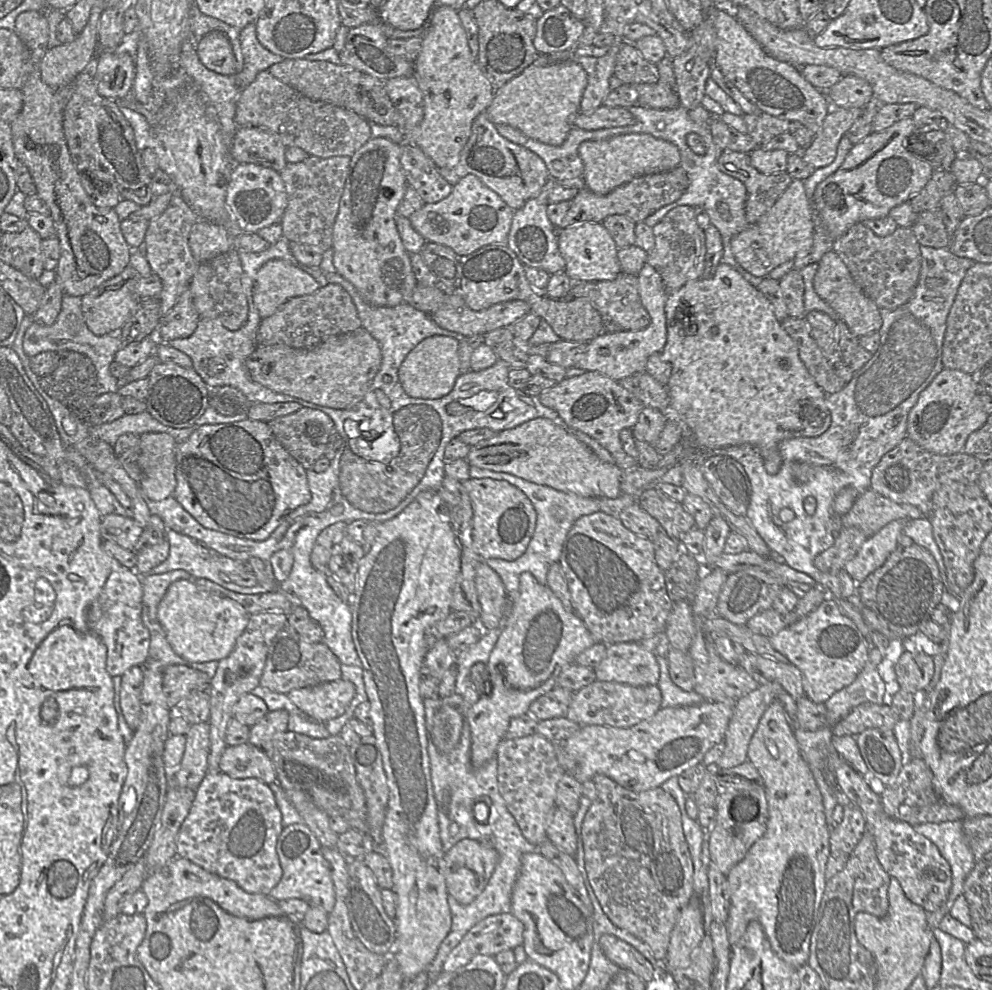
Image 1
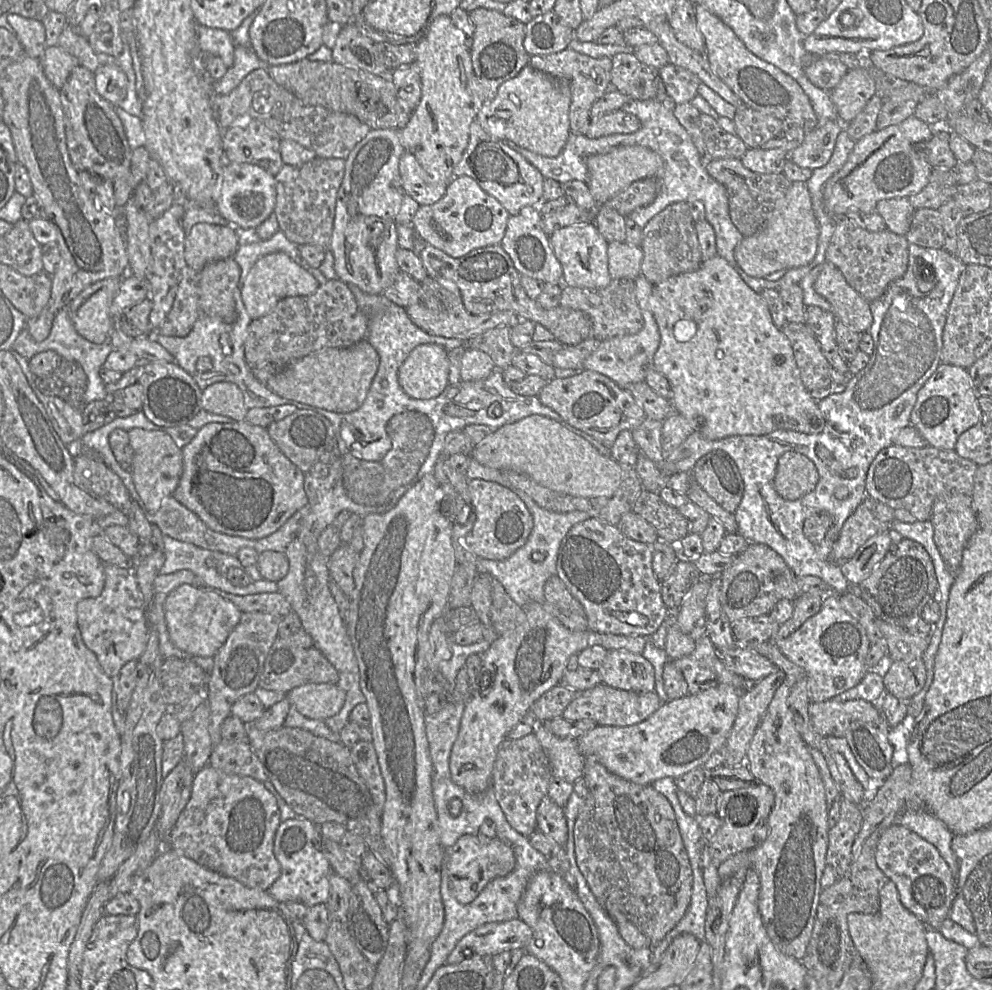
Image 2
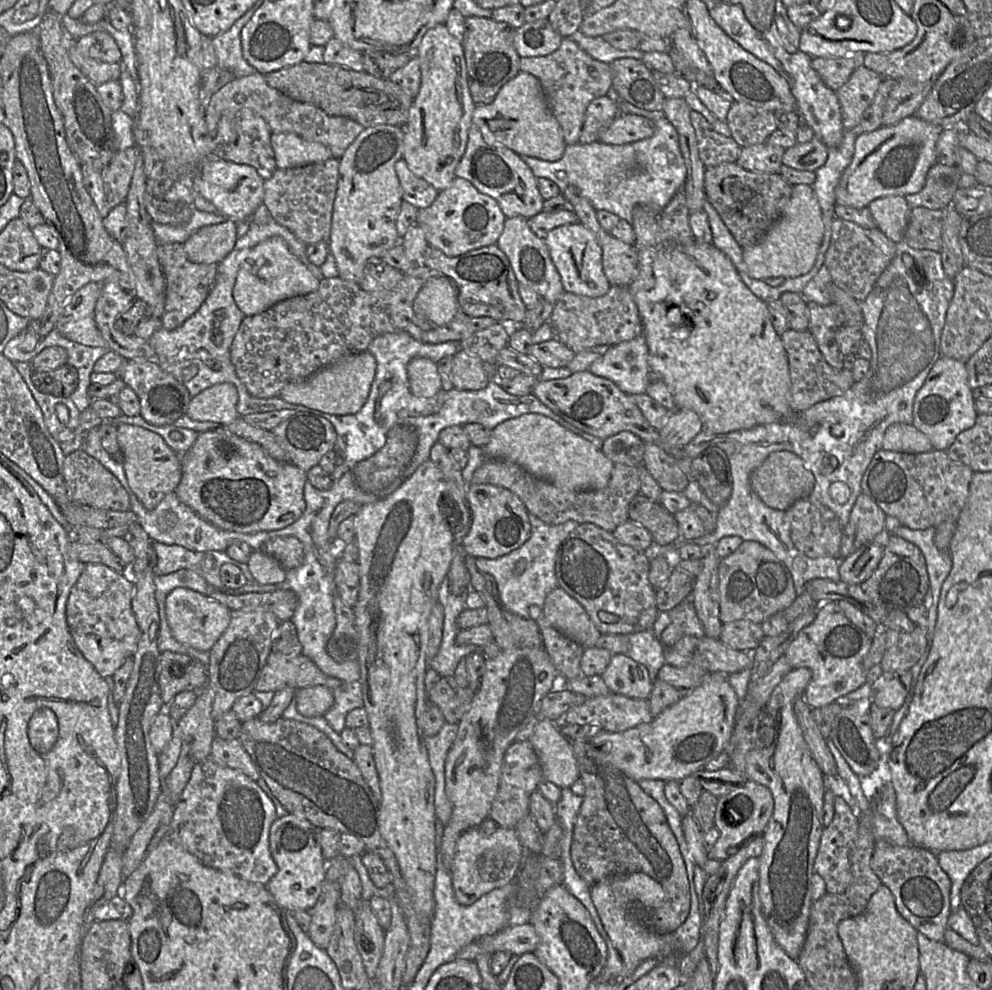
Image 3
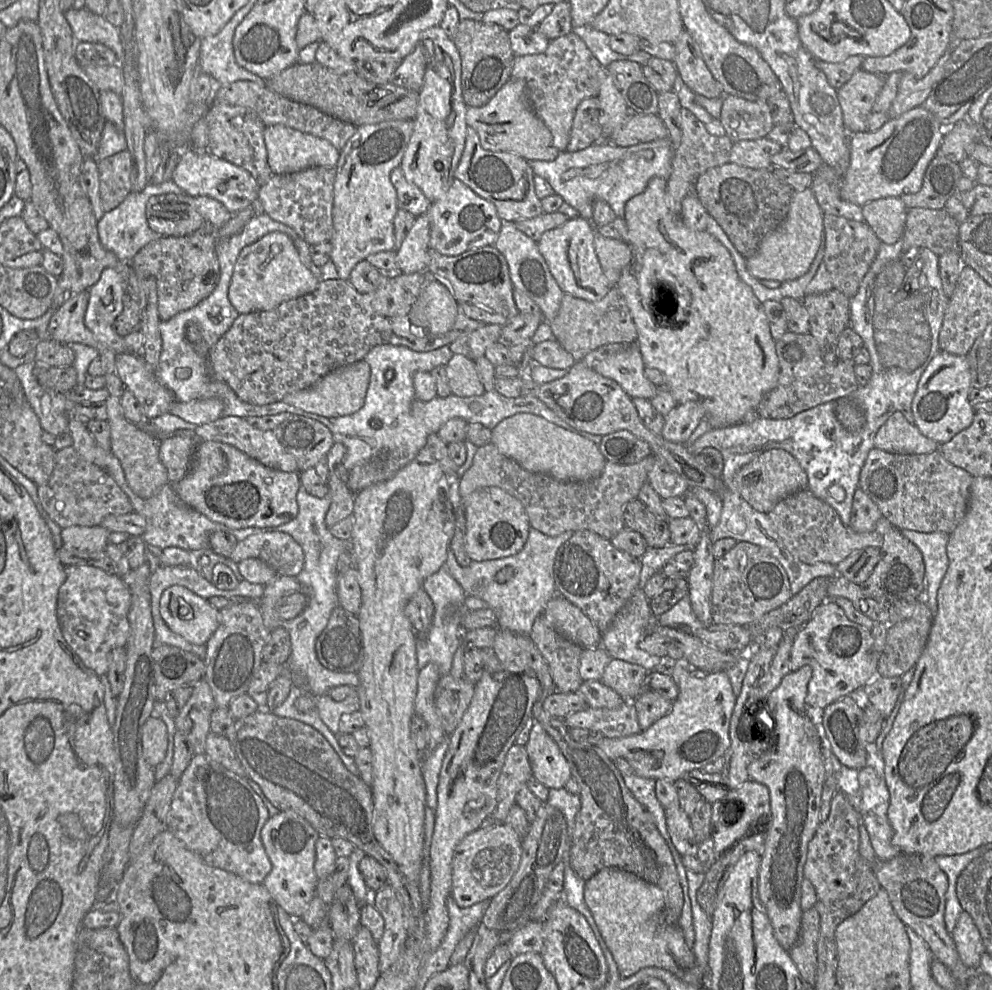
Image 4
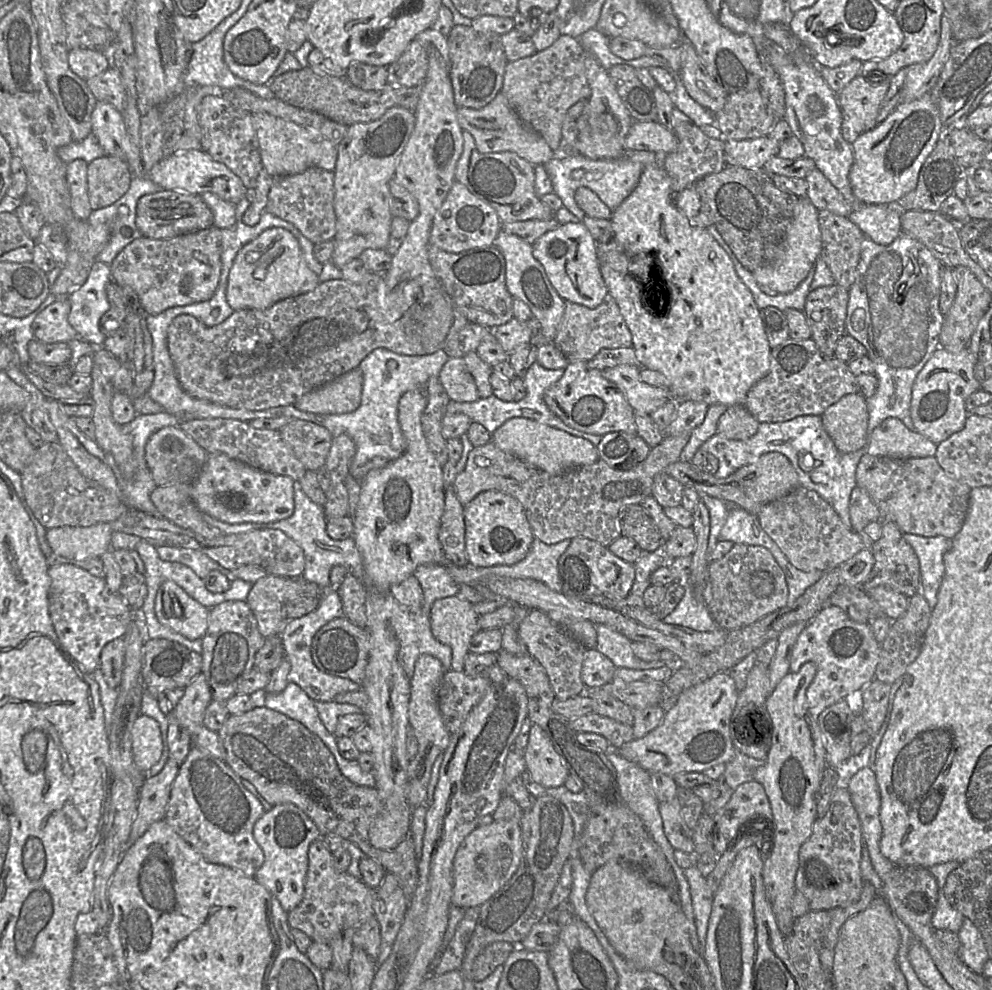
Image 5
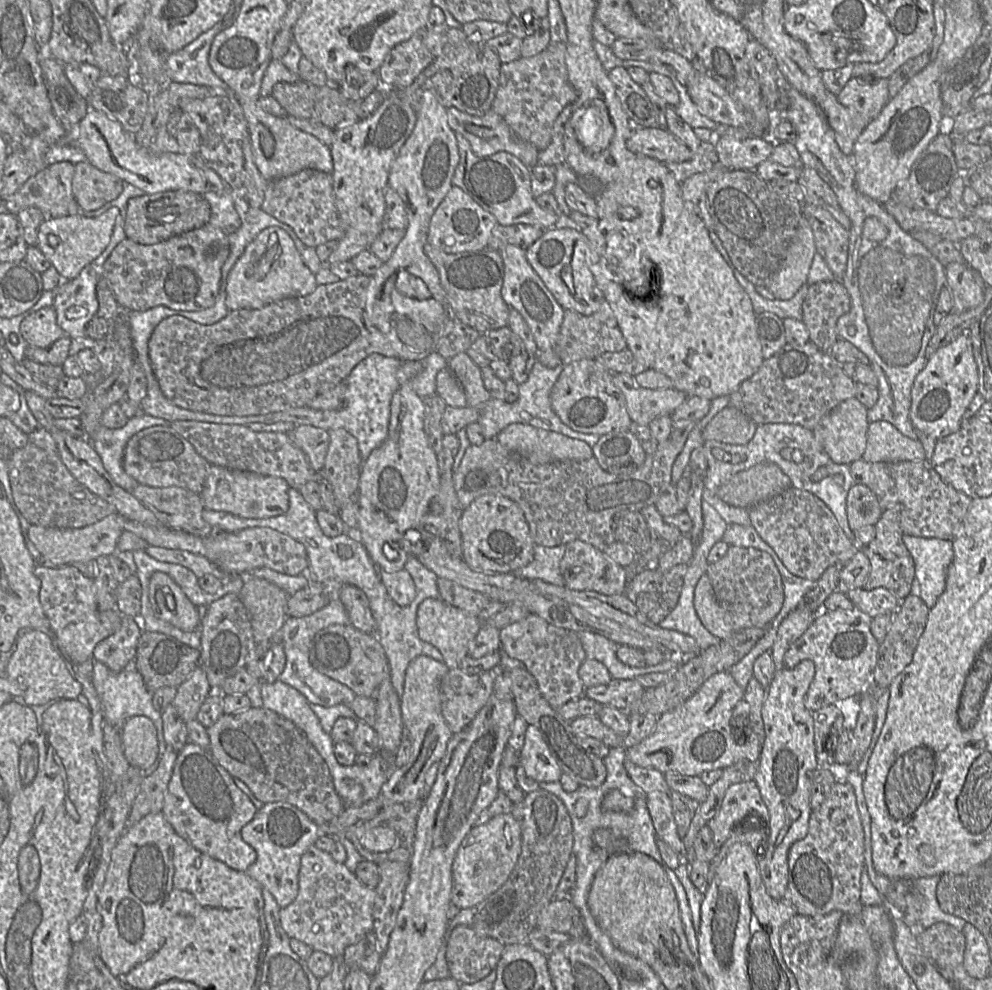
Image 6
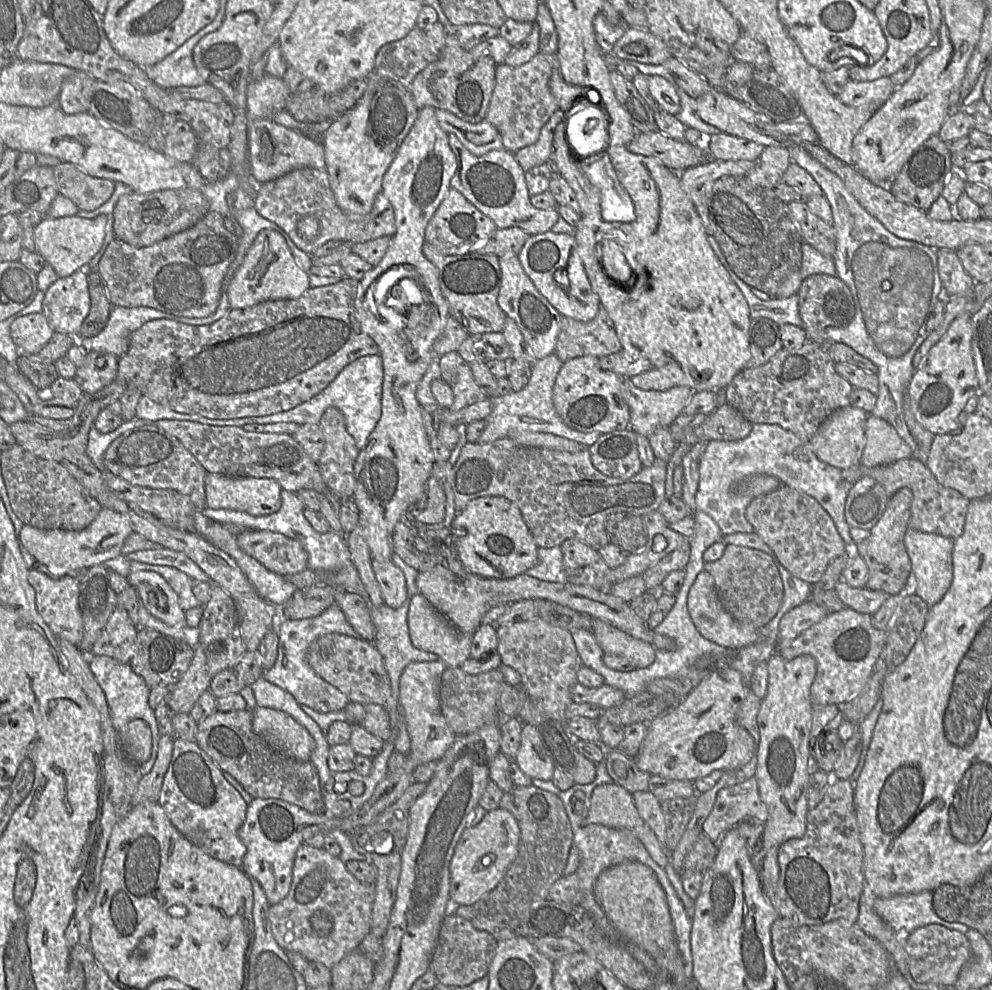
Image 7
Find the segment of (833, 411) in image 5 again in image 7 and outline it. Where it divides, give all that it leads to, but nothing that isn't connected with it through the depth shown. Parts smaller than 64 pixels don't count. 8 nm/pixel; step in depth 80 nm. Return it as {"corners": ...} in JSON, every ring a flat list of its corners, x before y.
{"corners":[[847,405,832,412,819,426,810,440,813,452,819,460,844,470,861,463,865,447,865,423,868,413]]}

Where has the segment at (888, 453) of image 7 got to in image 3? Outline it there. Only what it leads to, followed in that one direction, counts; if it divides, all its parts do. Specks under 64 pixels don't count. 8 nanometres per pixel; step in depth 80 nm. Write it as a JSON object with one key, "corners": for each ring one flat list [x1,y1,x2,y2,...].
{"corners":[[893,423,885,431,882,448,905,453,923,453,933,450,929,438,913,424]]}

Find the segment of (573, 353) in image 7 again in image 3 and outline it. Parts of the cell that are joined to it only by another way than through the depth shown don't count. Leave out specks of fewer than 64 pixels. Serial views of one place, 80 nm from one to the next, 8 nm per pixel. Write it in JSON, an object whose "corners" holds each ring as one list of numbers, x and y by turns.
{"corners":[[611,286,605,295,598,298,564,291,554,304,549,323,554,331,554,338,575,354,594,346,614,346,642,334,638,308,626,286]]}

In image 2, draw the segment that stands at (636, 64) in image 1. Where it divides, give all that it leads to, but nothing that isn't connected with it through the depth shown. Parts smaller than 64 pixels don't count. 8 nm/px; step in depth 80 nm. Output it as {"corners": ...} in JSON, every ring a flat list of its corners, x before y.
{"corners":[[634,52,612,57,611,83,615,90,632,100,657,100,657,74,657,70,642,63]]}

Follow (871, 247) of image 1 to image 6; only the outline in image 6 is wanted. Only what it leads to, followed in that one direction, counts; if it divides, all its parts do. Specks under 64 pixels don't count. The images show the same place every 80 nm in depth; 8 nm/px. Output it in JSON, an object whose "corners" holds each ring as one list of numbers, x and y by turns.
{"corners":[[803,202,802,215,813,231,817,252,825,260,836,280,842,280,848,259,849,230,826,209]]}

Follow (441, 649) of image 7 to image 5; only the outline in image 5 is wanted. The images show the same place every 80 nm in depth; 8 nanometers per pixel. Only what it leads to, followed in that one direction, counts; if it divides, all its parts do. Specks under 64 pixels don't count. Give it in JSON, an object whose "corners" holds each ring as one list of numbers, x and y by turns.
{"corners":[[457,596,438,599,429,617,433,636,452,649,451,669,463,672,471,638,480,630,473,604]]}

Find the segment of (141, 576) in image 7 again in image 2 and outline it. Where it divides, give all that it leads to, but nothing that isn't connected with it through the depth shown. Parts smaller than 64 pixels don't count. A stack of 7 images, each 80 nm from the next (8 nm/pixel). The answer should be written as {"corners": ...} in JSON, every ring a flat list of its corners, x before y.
{"corners":[[182,584,169,593,164,603,164,616,173,644,187,654,214,657,239,623,242,612,229,600,201,587]]}

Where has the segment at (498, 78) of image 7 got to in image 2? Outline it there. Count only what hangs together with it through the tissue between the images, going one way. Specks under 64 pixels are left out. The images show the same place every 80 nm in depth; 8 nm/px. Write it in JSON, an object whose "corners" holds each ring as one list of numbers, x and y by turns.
{"corners":[[570,47,556,53,531,56,528,65,554,78,566,81,571,92,569,121,571,134,583,134,590,122,593,104,609,91,612,57,592,58]]}

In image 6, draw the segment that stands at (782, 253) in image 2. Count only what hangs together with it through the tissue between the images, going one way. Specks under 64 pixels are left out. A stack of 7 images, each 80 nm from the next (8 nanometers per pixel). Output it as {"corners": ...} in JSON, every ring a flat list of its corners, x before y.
{"corners":[[803,216,779,270,766,287,776,299,789,300,807,282,814,255,817,253,813,231]]}

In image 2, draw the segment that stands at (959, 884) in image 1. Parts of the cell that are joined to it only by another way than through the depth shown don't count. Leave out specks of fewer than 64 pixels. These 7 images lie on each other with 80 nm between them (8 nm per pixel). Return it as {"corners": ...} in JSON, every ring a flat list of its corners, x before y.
{"corners":[[906,810,897,817,896,823,915,832,924,840,934,845,956,878,959,865,957,857,951,848,954,834,940,819,927,810]]}

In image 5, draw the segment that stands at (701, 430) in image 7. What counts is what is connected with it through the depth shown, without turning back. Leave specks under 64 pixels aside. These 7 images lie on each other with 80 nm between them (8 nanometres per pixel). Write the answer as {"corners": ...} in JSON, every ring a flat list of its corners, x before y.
{"corners":[[734,405,720,416,716,434,727,439,745,441,754,436,759,422,743,405]]}

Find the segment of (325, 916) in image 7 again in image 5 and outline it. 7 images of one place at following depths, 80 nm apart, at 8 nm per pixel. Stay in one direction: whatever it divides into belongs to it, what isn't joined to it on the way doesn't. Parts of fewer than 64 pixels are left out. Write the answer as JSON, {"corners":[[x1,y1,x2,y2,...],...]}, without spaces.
{"corners":[[321,838,313,842,308,850,308,870,304,885,304,895,300,904,288,912,291,929,297,929,308,935,313,942,330,944,333,938,346,929,359,930,373,916,375,890,369,888,361,879,348,872,338,872,334,866,332,853,325,847]]}

